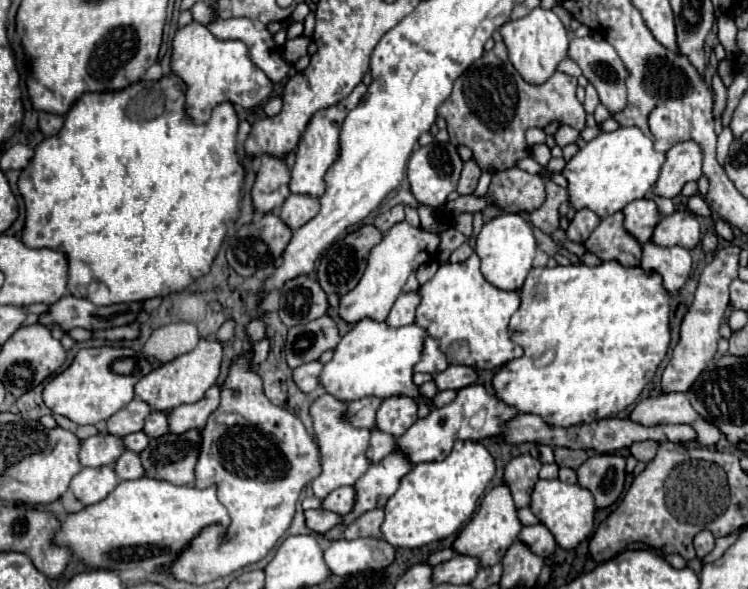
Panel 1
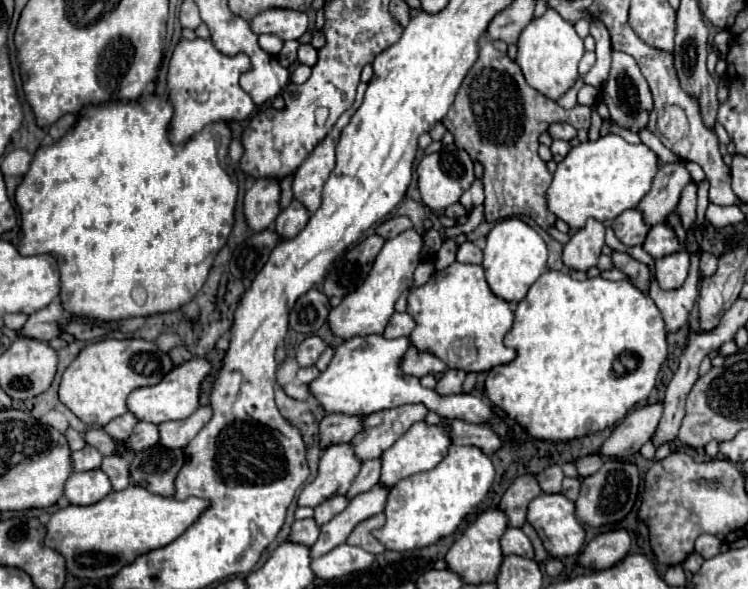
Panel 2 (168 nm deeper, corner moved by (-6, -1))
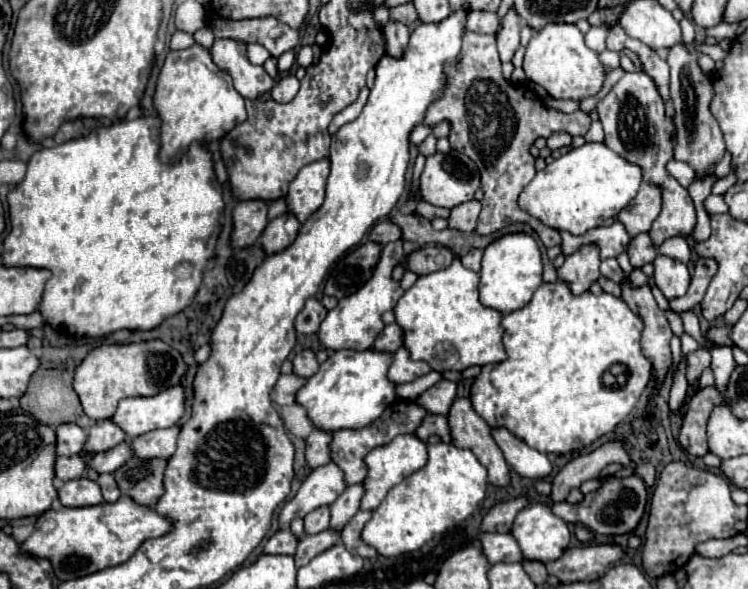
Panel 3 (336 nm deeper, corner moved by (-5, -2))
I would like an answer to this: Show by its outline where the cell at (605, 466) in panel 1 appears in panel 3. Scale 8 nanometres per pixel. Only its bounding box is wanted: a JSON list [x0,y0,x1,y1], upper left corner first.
[550,476,646,536]

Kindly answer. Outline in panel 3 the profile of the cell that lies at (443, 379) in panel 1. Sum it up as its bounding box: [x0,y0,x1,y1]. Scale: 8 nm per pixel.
[416,380,456,416]

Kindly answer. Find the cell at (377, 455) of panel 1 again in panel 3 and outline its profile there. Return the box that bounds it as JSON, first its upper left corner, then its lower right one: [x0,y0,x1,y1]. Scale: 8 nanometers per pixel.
[330,484,364,532]

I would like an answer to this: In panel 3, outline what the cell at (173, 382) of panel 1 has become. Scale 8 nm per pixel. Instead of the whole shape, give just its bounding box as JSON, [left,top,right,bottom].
[112,386,184,438]

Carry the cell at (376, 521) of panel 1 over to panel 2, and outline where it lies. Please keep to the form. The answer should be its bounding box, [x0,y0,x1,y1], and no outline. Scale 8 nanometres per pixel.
[347,513,385,555]

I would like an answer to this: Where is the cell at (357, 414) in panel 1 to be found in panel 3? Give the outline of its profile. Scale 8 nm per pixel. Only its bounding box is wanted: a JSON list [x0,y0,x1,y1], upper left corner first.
[306,428,330,470]

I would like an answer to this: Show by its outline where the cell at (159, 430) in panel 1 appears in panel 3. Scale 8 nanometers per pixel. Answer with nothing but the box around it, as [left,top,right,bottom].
[86,440,132,474]

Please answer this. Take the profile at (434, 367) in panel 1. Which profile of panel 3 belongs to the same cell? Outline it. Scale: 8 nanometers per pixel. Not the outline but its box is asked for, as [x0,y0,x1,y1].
[386,348,430,384]

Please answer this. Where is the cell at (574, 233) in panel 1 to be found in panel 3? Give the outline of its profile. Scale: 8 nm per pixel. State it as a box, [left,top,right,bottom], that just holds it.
[558,246,600,294]

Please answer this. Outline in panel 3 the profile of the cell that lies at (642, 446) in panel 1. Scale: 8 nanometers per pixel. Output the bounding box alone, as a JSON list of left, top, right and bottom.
[708,324,732,346]

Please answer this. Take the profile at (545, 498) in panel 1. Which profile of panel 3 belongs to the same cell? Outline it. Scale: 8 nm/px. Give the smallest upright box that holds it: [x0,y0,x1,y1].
[510,504,572,564]

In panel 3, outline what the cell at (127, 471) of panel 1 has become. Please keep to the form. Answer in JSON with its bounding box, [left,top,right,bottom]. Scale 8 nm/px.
[96,474,120,502]

